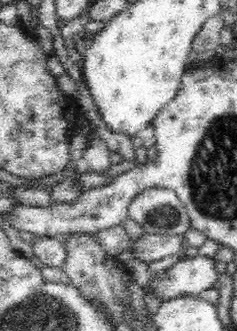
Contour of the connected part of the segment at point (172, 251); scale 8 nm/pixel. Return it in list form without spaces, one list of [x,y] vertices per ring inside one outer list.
[[[144,234],[134,242],[132,250],[135,258],[150,264],[177,255],[183,247],[184,240],[182,235]]]

